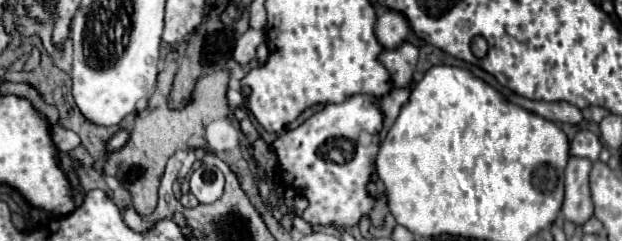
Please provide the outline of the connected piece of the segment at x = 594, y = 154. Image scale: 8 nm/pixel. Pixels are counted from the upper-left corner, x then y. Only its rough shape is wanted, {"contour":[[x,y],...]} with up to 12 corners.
{"contour":[[589,129],[577,131],[571,155],[597,161],[601,141]]}

